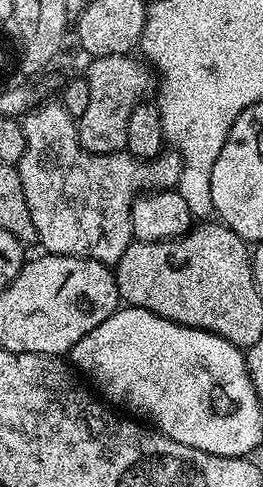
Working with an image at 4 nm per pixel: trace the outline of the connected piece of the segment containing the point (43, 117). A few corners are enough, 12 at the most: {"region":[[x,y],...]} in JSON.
{"region":[[63,102],[16,164],[40,246],[116,265],[134,199],[181,154],[93,155]]}

